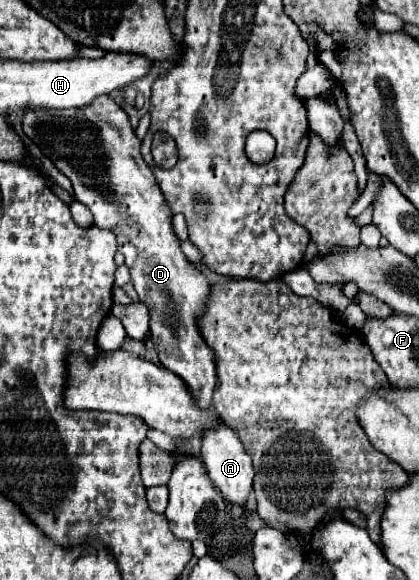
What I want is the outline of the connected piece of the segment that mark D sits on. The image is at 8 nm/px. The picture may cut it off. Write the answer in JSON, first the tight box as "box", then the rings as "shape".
{"box":[23,95,217,409],"shape":[[[101,95],[93,99],[91,105],[81,109],[29,109],[23,115],[23,131],[41,147],[41,151],[55,163],[55,167],[71,179],[75,199],[91,209],[95,225],[117,235],[117,249],[125,257],[125,265],[129,267],[139,301],[149,309],[151,341],[157,349],[161,365],[183,379],[199,409],[209,409],[217,381],[215,361],[211,349],[205,345],[205,341],[201,341],[197,329],[197,315],[205,311],[209,297],[209,281],[187,261],[179,247],[179,239],[171,231],[173,215],[161,197],[161,189],[153,177],[153,171],[141,157],[141,141],[135,137],[127,113],[109,95]]]}

